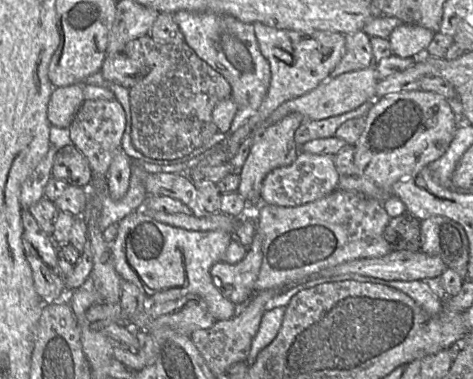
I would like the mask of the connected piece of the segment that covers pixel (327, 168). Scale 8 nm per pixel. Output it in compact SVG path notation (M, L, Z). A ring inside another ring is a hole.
M300 150L296 160L267 174L261 188L261 204L295 207L314 202L338 189L341 175L332 155L317 155Z

